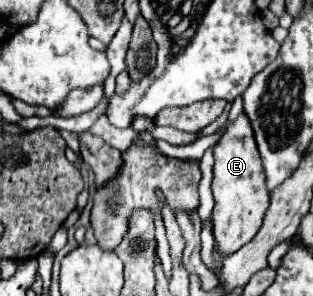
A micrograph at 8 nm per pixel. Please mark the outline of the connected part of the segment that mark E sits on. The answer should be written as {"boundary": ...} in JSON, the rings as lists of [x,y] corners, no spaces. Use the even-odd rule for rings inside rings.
{"boundary":[[[244,113],[232,125],[226,127],[224,135],[220,137],[214,149],[214,159],[216,163],[212,179],[212,235],[216,241],[216,251],[226,257],[244,247],[258,233],[270,199],[254,133]]]}

